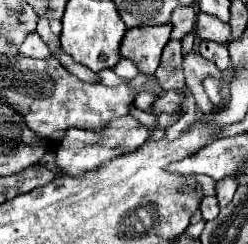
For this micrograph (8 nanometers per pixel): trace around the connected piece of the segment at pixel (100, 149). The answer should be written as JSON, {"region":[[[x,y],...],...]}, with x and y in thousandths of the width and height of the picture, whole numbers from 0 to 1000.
{"region":[[[496,475],[496,484],[464,492],[464,508],[440,508],[415,541],[351,541],[351,533],[286,525],[286,533],[270,533],[254,582],[222,590],[222,607],[214,607],[222,680],[238,689],[238,713],[270,713],[270,721],[327,721],[343,705],[375,705],[399,680],[415,680],[423,664],[440,664],[448,648],[544,623],[601,566],[601,541],[609,541],[609,525],[560,508],[536,475]]]}

